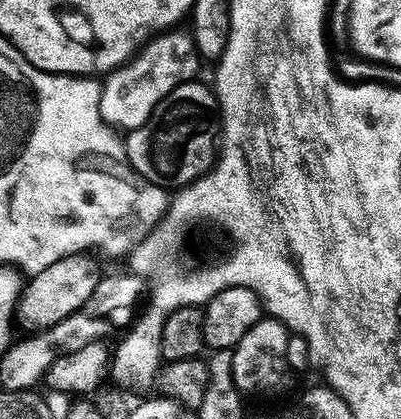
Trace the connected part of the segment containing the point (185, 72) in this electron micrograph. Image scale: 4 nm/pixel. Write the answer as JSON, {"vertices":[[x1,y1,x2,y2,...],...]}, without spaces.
{"vertices":[[173,27,148,38,125,64,104,78,99,99,103,119,118,131,128,131,147,123,153,108,175,87,198,76,199,54,193,46,192,32]]}

